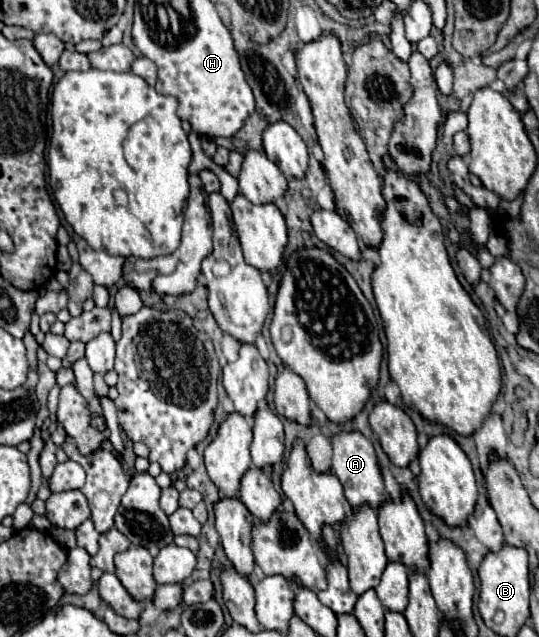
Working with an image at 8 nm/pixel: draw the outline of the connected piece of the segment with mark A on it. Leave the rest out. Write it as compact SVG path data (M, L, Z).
M340 431L332 437L332 473L340 479L342 487L344 487L344 495L348 499L348 503L352 505L360 505L362 501L370 501L370 505L380 507L382 501L388 499L386 491L384 491L384 481L380 475L380 467L376 461L376 453L372 447L372 441L366 439L360 431Z

